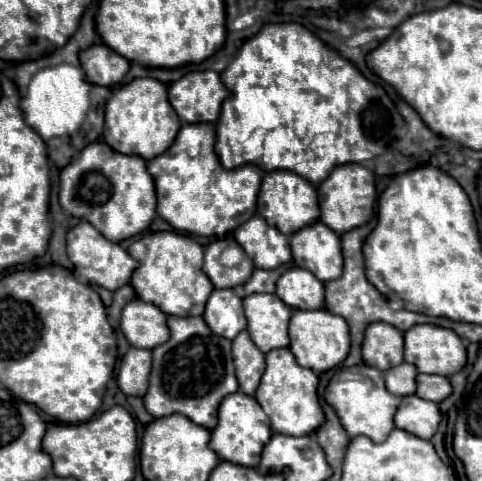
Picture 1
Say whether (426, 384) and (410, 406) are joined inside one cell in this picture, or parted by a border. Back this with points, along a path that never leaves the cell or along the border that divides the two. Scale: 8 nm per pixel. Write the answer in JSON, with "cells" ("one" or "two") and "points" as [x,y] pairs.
{"cells":"two","points":[[416,394],[419,397],[421,397],[421,399],[427,399],[427,401],[434,401],[435,403],[439,404]]}

